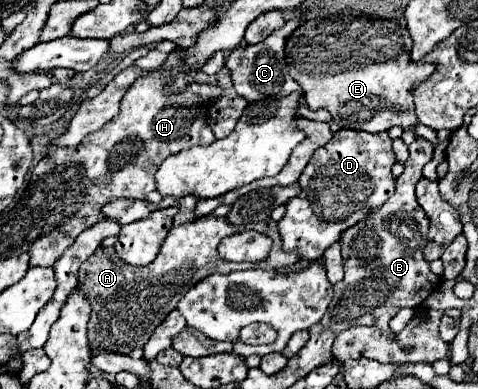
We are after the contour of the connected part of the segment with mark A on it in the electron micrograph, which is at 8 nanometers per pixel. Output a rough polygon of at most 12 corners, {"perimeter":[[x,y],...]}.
{"perimeter":[[242,225],[172,227],[146,267],[98,247],[78,287],[90,353],[130,353],[192,285],[228,273],[216,247]]}

